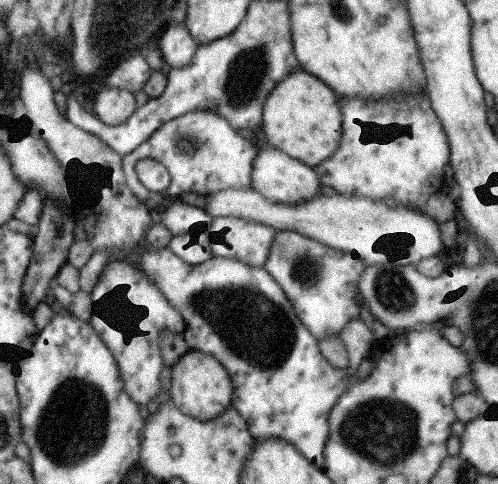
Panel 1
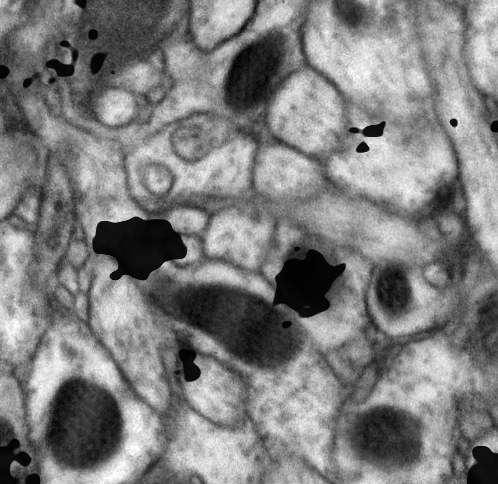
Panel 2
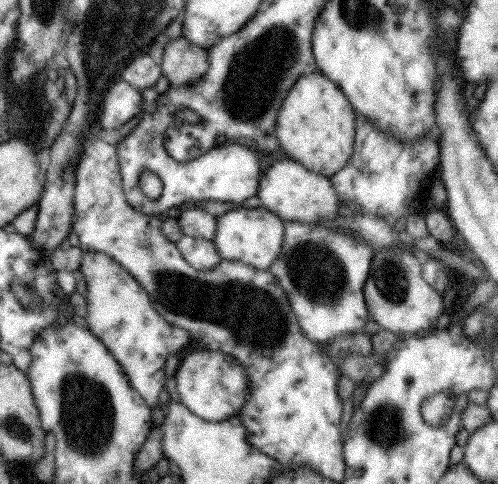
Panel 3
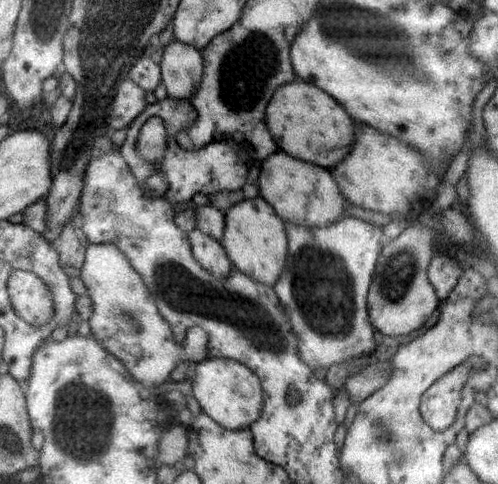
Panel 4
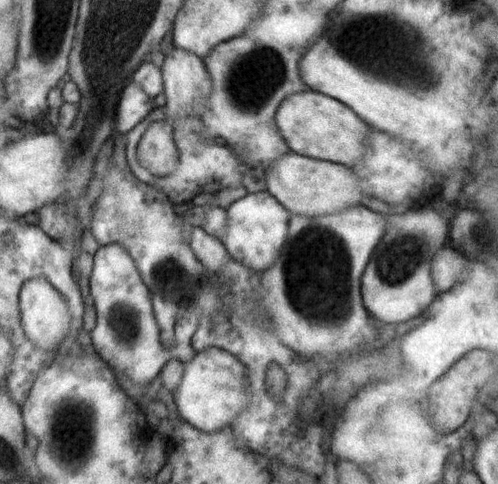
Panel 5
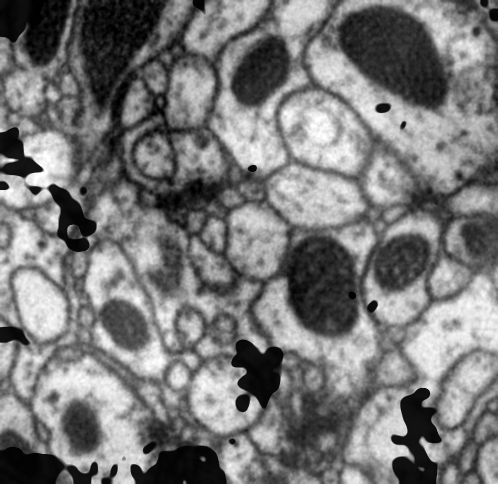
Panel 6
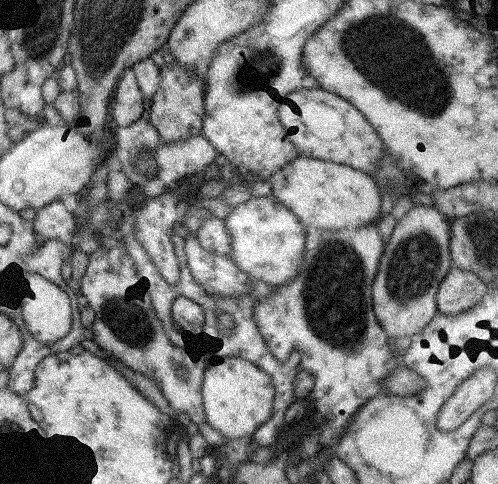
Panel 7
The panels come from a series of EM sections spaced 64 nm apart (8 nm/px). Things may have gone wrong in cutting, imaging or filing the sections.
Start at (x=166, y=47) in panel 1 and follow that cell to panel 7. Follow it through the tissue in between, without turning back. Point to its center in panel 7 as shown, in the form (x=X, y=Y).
(x=176, y=112)

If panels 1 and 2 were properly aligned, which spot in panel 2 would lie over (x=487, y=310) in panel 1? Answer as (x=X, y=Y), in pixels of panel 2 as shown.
(x=485, y=318)

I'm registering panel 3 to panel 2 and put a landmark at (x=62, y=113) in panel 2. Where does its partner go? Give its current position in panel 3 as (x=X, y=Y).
(x=66, y=117)

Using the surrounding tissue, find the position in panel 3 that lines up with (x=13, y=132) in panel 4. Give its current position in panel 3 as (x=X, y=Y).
(x=11, y=134)

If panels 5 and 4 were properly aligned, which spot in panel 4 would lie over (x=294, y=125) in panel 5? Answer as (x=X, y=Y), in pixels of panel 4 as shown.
(x=286, y=123)

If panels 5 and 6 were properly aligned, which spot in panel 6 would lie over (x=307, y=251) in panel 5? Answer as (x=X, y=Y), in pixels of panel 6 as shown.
(x=309, y=260)

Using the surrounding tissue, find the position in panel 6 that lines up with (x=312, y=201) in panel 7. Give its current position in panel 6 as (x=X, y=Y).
(x=301, y=208)

